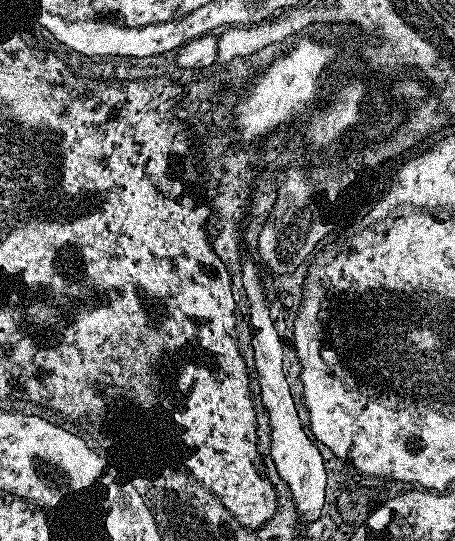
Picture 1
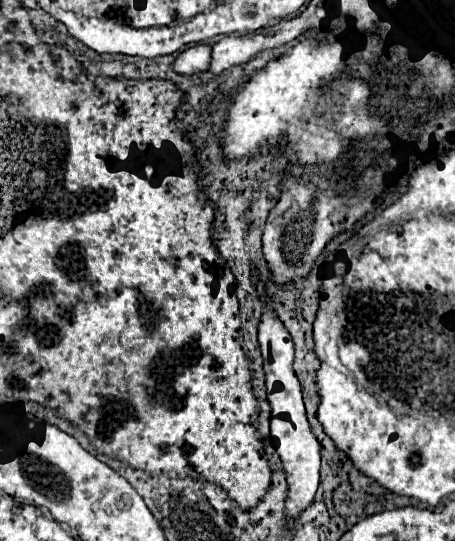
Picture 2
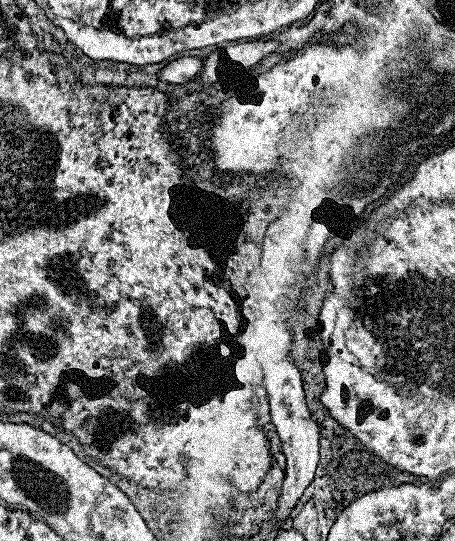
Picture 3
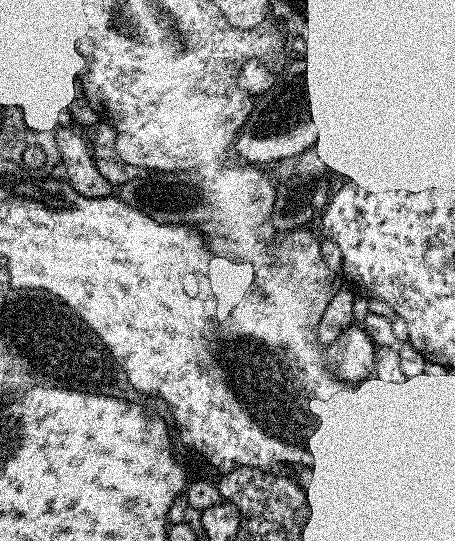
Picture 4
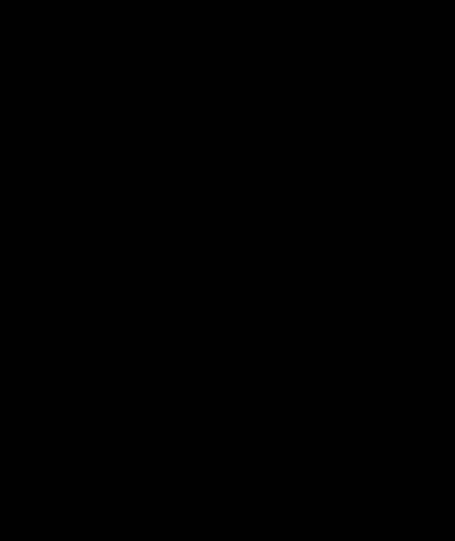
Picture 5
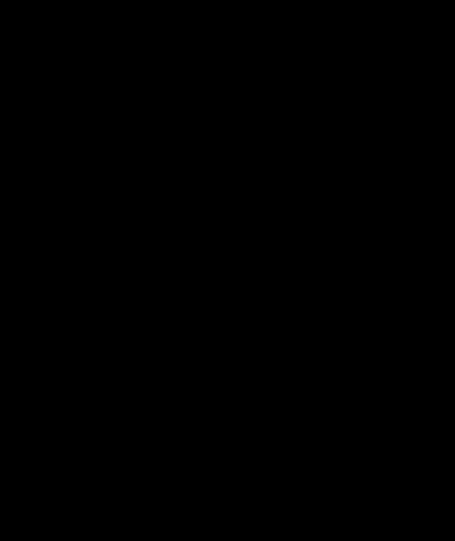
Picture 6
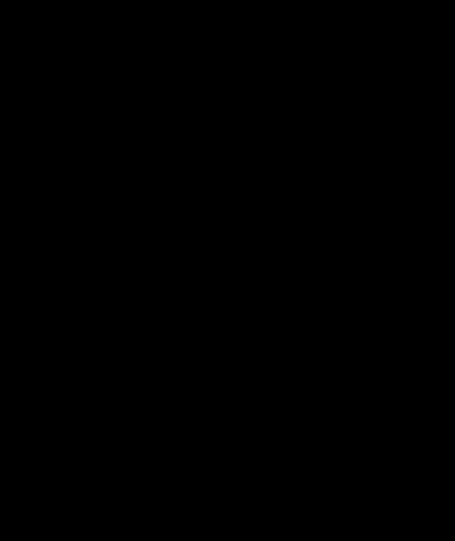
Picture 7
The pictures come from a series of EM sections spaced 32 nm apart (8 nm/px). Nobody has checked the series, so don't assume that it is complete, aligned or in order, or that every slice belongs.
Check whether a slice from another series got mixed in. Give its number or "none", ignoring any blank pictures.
4

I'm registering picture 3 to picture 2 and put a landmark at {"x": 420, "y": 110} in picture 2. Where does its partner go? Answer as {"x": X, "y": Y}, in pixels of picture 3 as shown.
{"x": 418, "y": 102}

